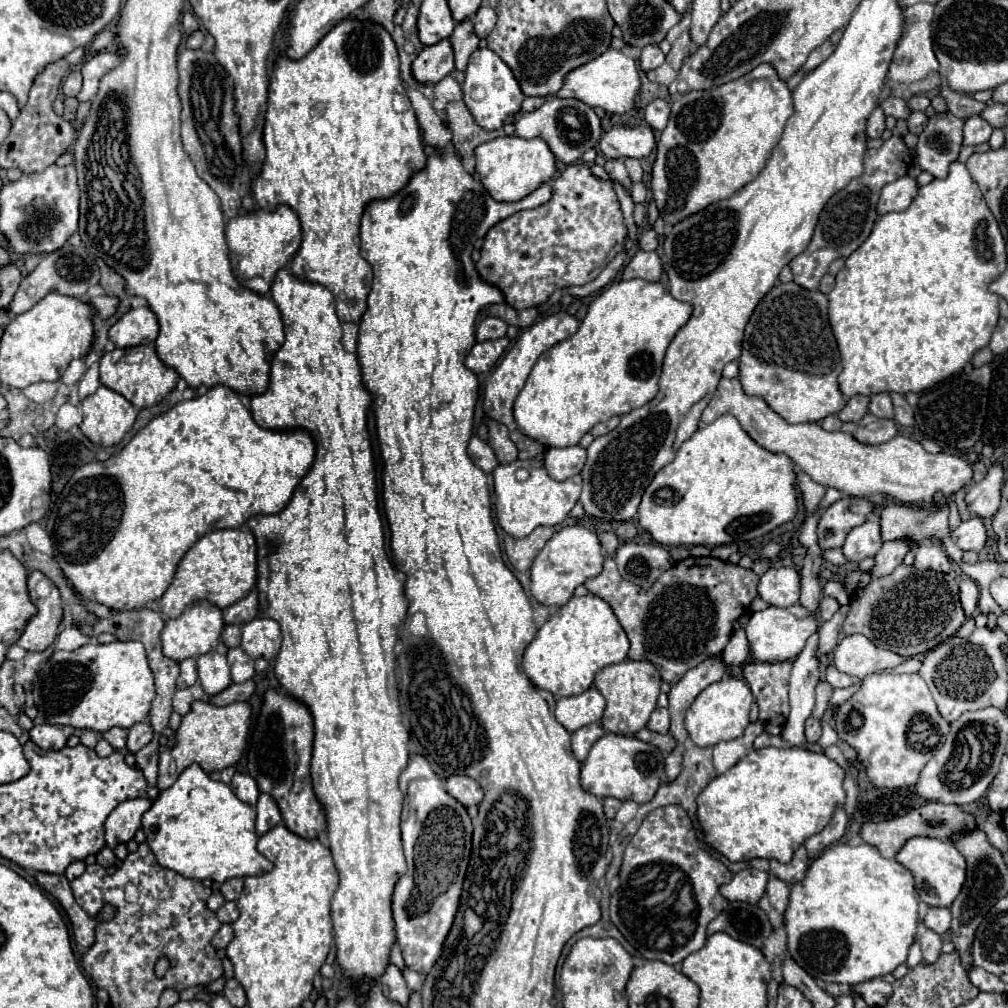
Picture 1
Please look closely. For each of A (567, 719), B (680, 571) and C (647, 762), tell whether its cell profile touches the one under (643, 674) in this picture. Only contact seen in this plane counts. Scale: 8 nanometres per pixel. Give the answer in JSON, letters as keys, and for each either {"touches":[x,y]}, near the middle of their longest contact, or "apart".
{"A":{"touches":[604,700]},"B":{"touches":[648,662]},"C":{"touches":[619,734]}}

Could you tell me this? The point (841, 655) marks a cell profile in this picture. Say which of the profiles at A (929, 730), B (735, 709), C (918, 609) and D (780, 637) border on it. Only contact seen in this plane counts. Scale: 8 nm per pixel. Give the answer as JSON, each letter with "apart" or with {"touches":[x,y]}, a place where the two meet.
{"A":{"touches":[875,672]},"B":"apart","C":{"touches":[875,644]},"D":"apart"}

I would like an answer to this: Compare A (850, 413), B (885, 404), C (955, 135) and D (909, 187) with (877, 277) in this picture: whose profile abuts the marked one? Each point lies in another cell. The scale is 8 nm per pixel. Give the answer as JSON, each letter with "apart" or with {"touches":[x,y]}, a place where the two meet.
{"A":{"touches":[858,394]},"B":{"touches":[880,392]},"C":{"touches":[948,171]},"D":{"touches":[905,208]}}

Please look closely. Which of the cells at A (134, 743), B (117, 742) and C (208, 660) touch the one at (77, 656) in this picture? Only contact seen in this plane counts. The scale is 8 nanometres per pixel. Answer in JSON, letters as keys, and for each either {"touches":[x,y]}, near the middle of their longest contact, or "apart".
{"A":{"touches":[137,722]},"B":{"touches":[112,727]},"C":"apart"}

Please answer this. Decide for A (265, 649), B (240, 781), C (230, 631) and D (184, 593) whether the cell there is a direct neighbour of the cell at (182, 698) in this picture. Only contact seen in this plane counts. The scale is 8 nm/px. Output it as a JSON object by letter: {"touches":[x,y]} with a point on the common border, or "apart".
{"A":"apart","B":"apart","C":"apart","D":"apart"}

